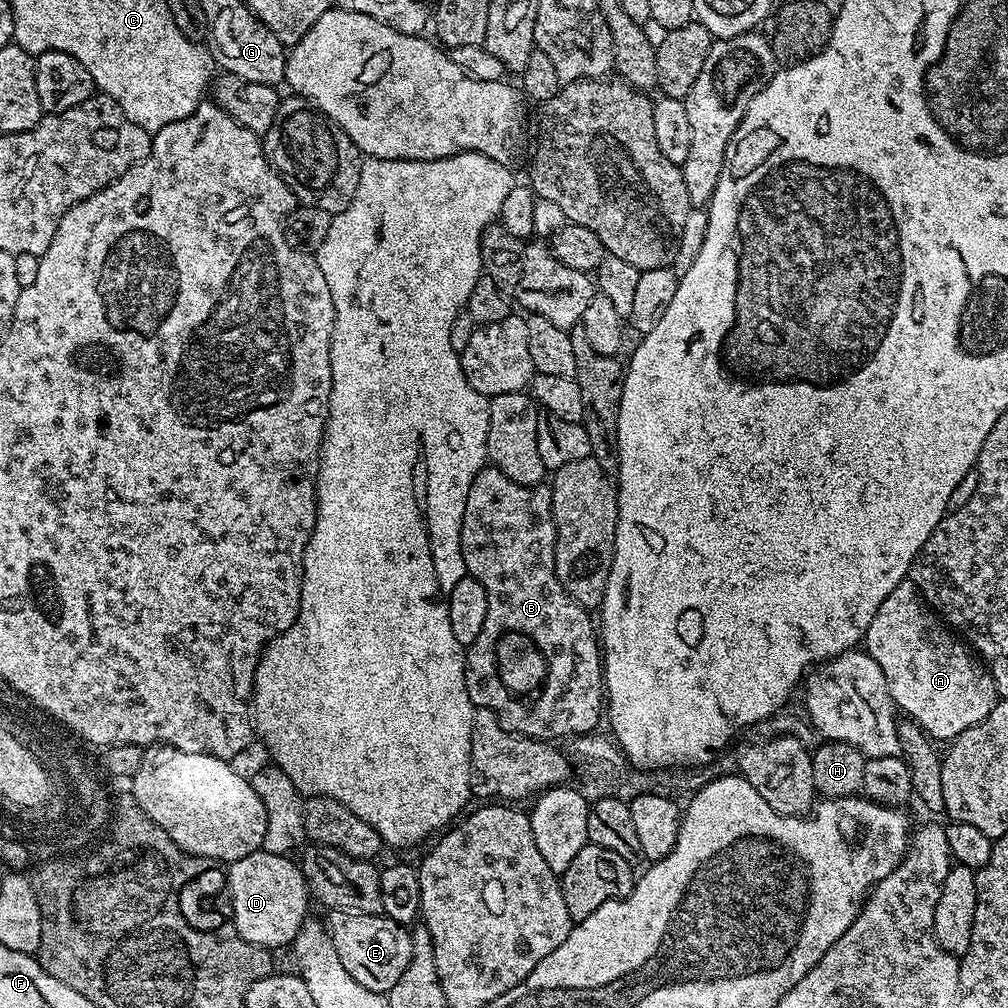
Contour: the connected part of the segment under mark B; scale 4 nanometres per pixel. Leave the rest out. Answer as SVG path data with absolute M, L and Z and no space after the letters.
M484 467L474 478L474 486L470 486L470 494L466 498L466 514L462 518L462 530L460 531L460 545L462 546L462 558L467 575L472 576L486 590L486 622L482 626L482 634L474 638L474 642L466 648L466 667L464 677L468 693L476 708L489 708L496 713L501 726L518 736L529 736L532 740L559 741L559 736L575 738L591 733L592 728L599 720L602 720L602 709L606 704L606 689L604 686L604 665L602 663L602 648L598 643L598 632L594 627L594 620L590 617L589 609L581 606L577 600L572 600L570 594L558 582L554 554L556 553L556 519L552 513L552 489L547 483L519 484L506 474L502 474L497 468Z

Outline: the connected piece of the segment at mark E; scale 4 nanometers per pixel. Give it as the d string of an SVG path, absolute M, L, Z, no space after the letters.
M329 911L326 927L338 950L338 958L346 971L366 990L389 993L411 962L411 938L409 929L381 914L358 914L357 912Z

